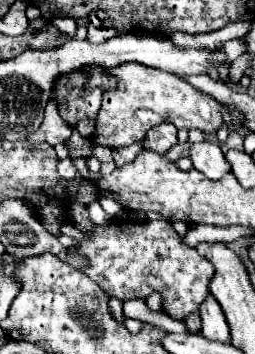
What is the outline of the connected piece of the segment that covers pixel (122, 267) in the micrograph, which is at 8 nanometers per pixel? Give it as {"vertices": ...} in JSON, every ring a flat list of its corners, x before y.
{"vertices":[[144,220,144,222,110,222,106,226,92,226,90,230,82,230,84,240,74,240,74,244,68,248,70,256,80,256,88,260,88,266,82,268,82,272,94,280,108,298,118,298,122,302,132,298,148,298,152,292,162,294,162,310,178,320,184,322,190,314,200,310,200,304,208,296,208,282,212,280,212,264,202,258,196,248,184,244,182,236,176,234,172,228,172,222,168,220]]}

